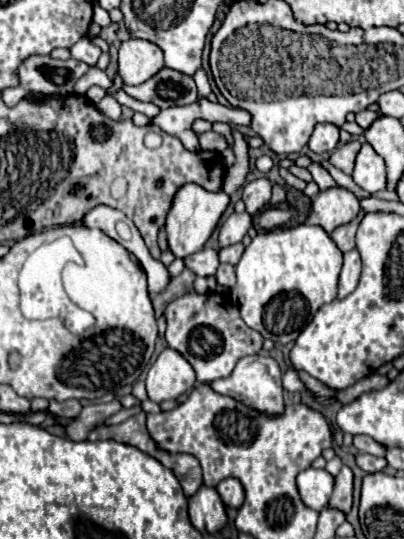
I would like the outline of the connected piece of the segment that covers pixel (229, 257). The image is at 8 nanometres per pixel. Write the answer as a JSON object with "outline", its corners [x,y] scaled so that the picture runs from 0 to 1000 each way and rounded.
{"outline":[[[574,453],[574,456],[564,456],[564,460],[550,460],[550,464],[540,468],[540,475],[545,475],[545,486],[589,490],[599,468],[604,468],[604,456],[599,456],[599,453]]]}

